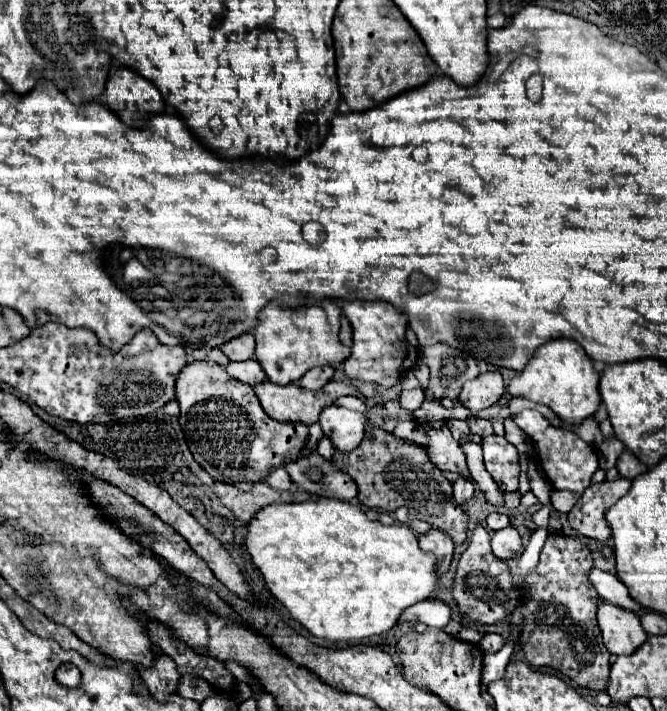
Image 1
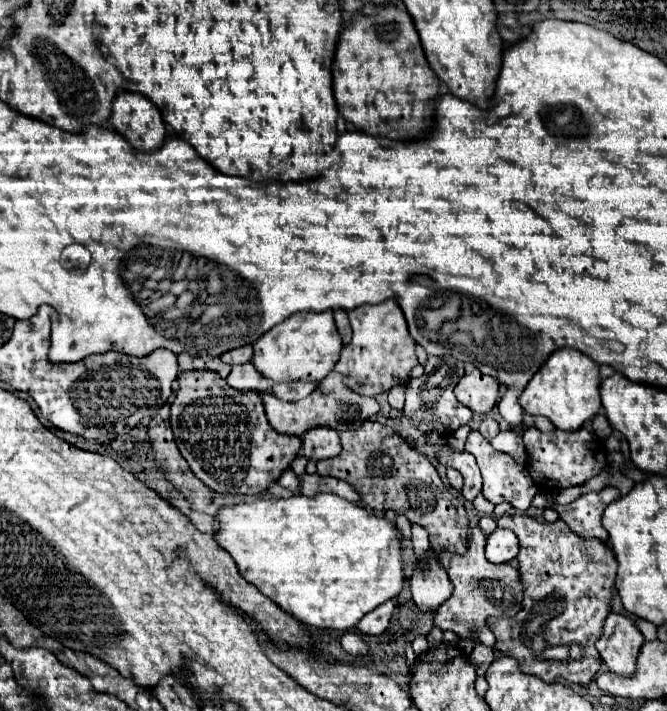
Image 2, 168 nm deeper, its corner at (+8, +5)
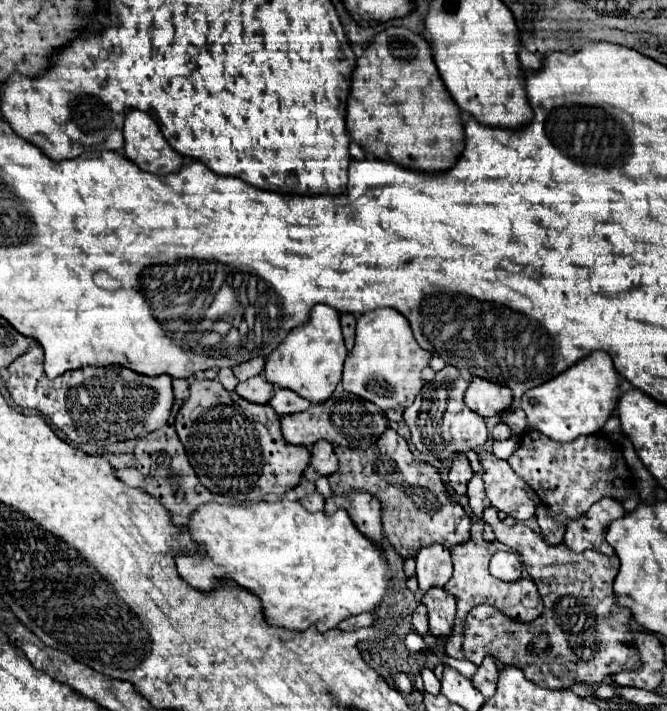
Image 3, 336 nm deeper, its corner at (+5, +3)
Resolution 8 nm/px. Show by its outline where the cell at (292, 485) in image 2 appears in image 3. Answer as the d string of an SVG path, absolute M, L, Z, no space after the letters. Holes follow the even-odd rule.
M313 491L311 495L307 495L307 497L303 497L299 503L307 509L307 511L323 511L323 497L317 493L317 491Z

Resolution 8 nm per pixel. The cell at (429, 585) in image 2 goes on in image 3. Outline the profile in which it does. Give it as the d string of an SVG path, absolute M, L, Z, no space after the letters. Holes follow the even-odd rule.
M431 587L425 591L421 603L427 607L431 635L451 635L451 623L455 619L455 597L449 595L443 587Z

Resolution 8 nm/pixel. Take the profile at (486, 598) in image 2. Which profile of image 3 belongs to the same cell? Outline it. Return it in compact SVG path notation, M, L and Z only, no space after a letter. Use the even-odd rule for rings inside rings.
M483 521L473 523L471 539L463 545L451 547L451 557L453 557L453 567L455 569L453 569L453 577L445 585L445 591L451 593L457 599L457 613L455 613L455 623L453 623L453 635L445 641L445 653L449 657L455 657L455 659L463 659L463 653L461 653L463 623L465 623L467 613L473 607L477 607L481 603L487 603L487 605L497 607L503 615L509 615L509 617L519 619L519 621L537 619L543 611L541 595L537 593L537 587L531 579L517 579L517 581L511 581L511 583L507 581L505 583L505 581L501 581L501 579L497 579L489 573L489 559L497 551L497 545L483 539L483 525L485 525Z

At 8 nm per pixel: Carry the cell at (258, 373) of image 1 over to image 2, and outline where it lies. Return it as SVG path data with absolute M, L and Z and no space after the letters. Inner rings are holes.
M244 363L244 365L234 365L230 375L228 375L228 385L238 389L238 391L256 391L256 393L266 393L270 391L272 381L266 379L264 375L260 375L252 363Z

